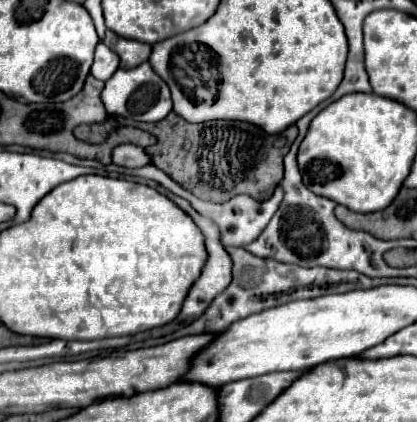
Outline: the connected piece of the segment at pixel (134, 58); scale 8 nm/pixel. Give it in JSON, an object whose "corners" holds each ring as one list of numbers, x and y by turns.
{"corners":[[106,31,104,43,114,53,118,53,122,69,130,69,130,67,136,67,136,65,148,61,148,57,152,53,152,45,140,43,140,41,134,41,134,39,124,39,124,37,116,35,114,31]]}

